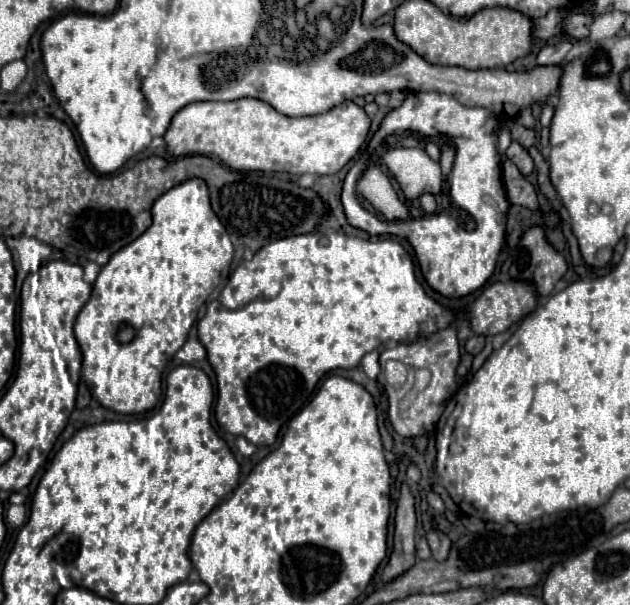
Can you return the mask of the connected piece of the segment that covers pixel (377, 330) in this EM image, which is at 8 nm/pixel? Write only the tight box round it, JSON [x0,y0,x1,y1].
[198,232,458,445]

